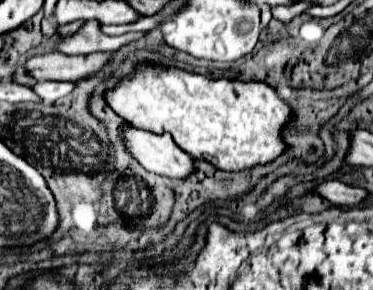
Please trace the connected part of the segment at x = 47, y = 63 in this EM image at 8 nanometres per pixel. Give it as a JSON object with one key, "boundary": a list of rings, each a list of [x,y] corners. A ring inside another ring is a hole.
{"boundary":[[[92,52],[92,54],[42,54],[28,60],[28,72],[36,80],[84,80],[104,70],[104,64],[112,60],[114,52]]]}

